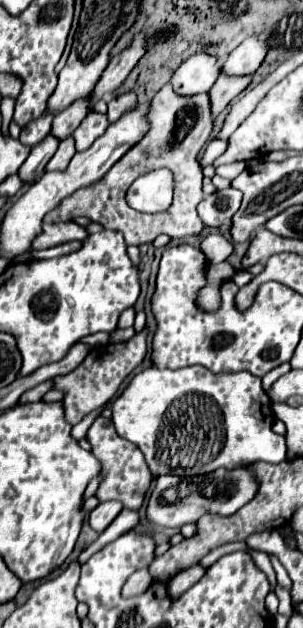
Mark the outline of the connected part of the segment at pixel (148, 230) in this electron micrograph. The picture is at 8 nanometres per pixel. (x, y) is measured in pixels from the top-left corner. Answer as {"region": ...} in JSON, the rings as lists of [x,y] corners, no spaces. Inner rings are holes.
{"region":[[[167,83],[151,101],[149,125],[151,127],[147,135],[141,139],[141,143],[129,149],[129,153],[125,153],[125,157],[121,157],[101,181],[85,189],[77,189],[77,193],[61,201],[59,209],[53,209],[43,221],[59,223],[59,221],[69,221],[73,217],[87,215],[91,221],[101,223],[105,229],[123,233],[127,245],[143,245],[145,241],[153,241],[161,233],[169,235],[171,239],[185,239],[191,235],[199,235],[205,225],[195,211],[197,203],[203,199],[203,189],[201,189],[203,173],[201,173],[201,165],[197,157],[213,131],[209,95],[199,93],[193,97],[179,97],[173,91],[173,87]],[[159,167],[169,167],[175,175],[175,197],[173,197],[171,207],[155,215],[131,209],[125,201],[125,193],[129,185],[137,177]]]}

